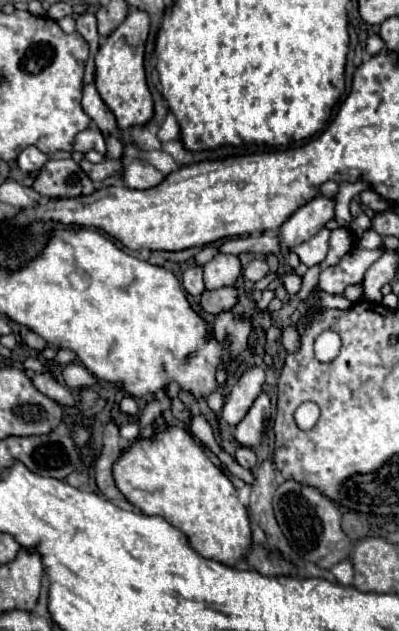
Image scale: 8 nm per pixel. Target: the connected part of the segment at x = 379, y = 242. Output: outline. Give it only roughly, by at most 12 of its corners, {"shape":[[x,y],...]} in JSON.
{"shape":[[372,228],[360,236],[356,247],[367,250],[383,246]]}

